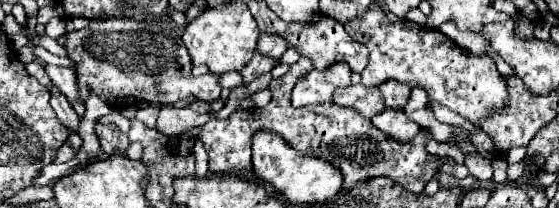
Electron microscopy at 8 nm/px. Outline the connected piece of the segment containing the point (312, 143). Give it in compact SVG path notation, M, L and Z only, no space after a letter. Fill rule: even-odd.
M300 58L296 64L290 66L288 74L270 82L272 100L266 108L248 108L238 110L226 120L208 120L203 126L200 139L206 137L203 143L208 152L208 166L212 174L232 174L240 172L238 176L246 176L252 170L252 138L256 130L272 130L278 132L288 146L294 150L318 156L342 170L344 176L344 188L352 188L360 180L368 180L374 176L388 176L400 186L404 186L410 192L422 192L426 182L436 174L436 170L442 166L436 156L428 154L426 144L426 132L420 132L412 142L400 144L394 138L388 138L384 132L376 130L372 122L348 108L342 108L338 104L320 104L296 110L290 106L290 92L296 80L304 74L314 70L310 58Z

